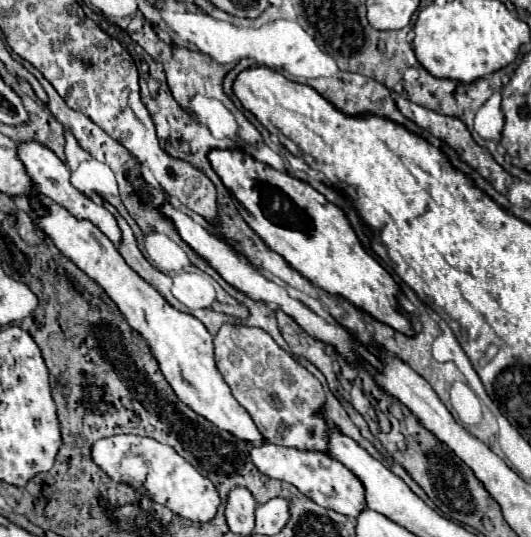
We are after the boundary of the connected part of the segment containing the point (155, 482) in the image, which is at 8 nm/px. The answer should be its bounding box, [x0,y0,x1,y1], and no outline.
[91,435,221,521]

